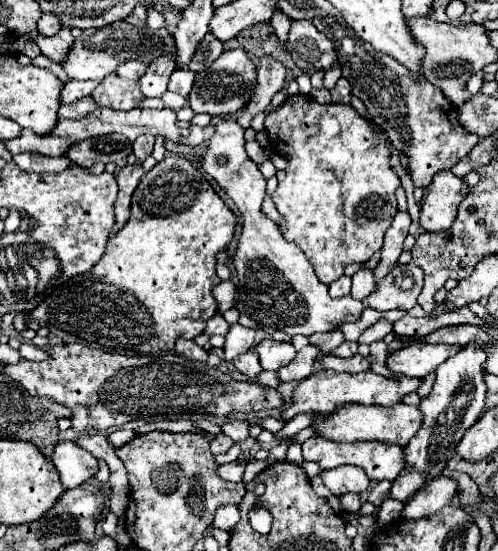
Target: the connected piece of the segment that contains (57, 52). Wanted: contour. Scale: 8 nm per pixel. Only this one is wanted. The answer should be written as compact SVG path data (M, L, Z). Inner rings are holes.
M61 29L57 35L53 37L45 37L45 35L37 35L37 45L41 49L41 53L57 63L61 63L65 59L65 55L69 53L71 45L73 45L73 35L69 29Z

